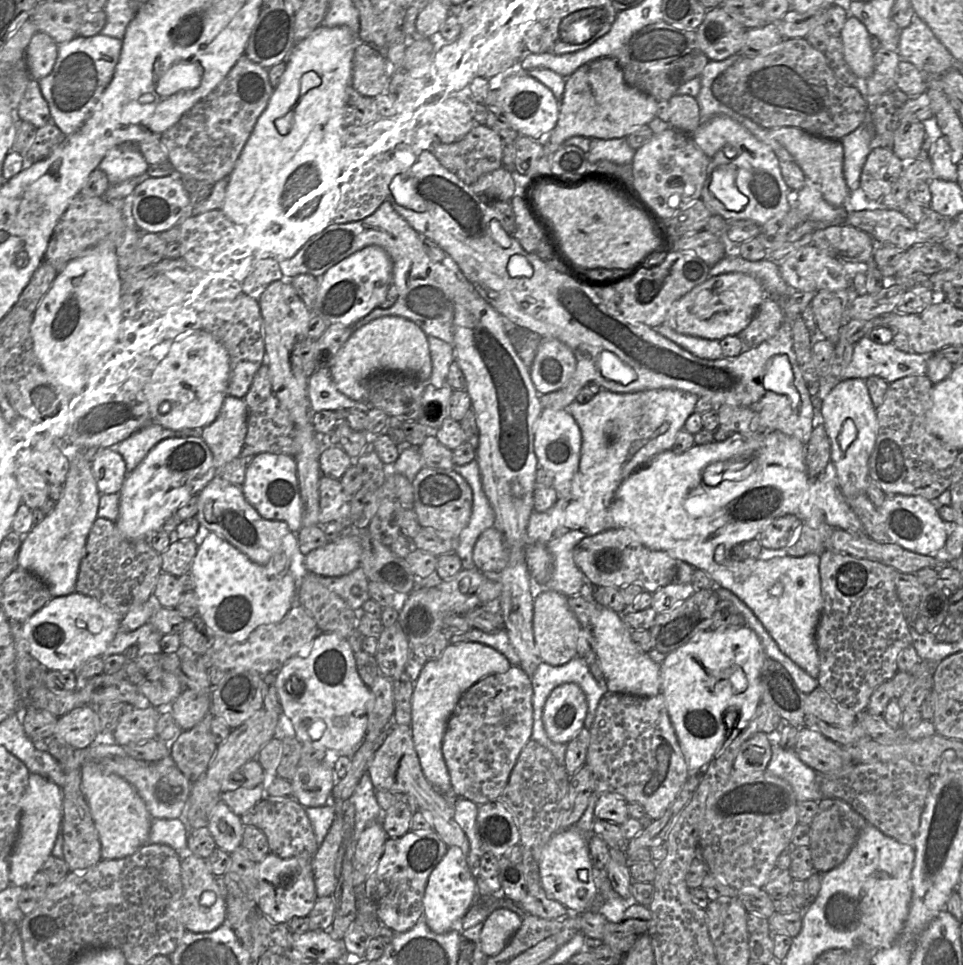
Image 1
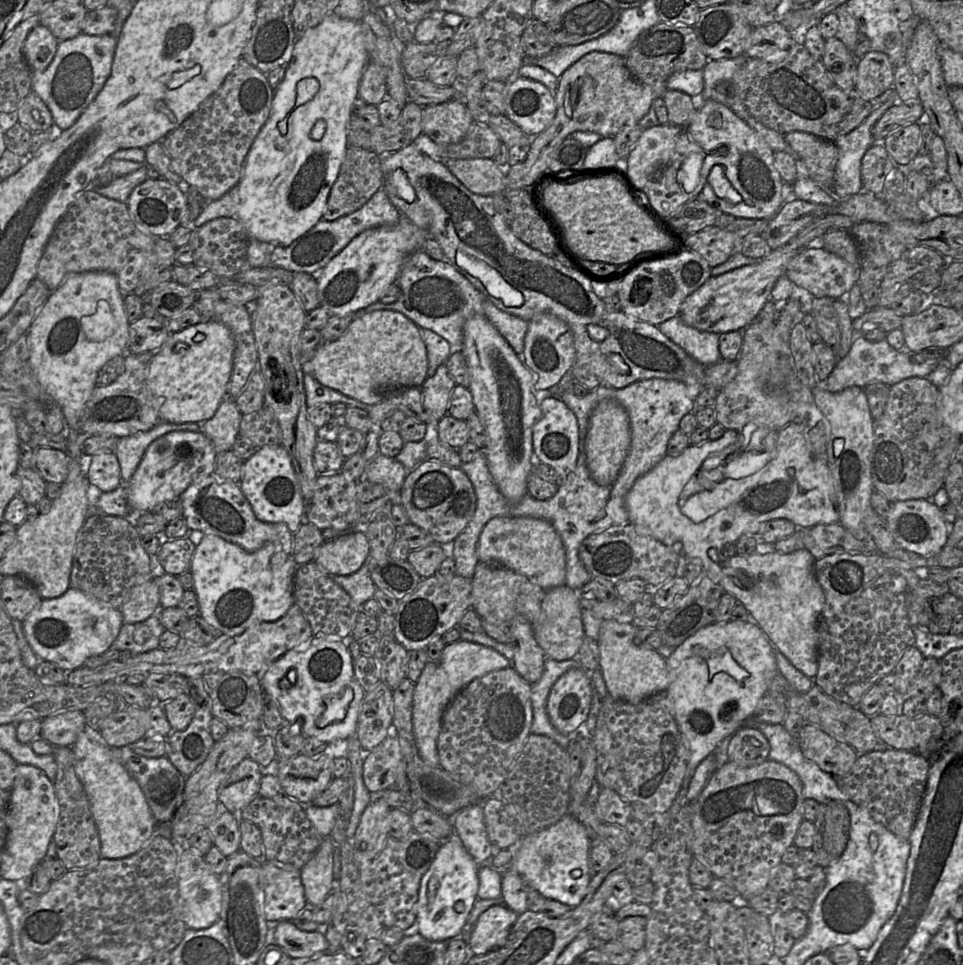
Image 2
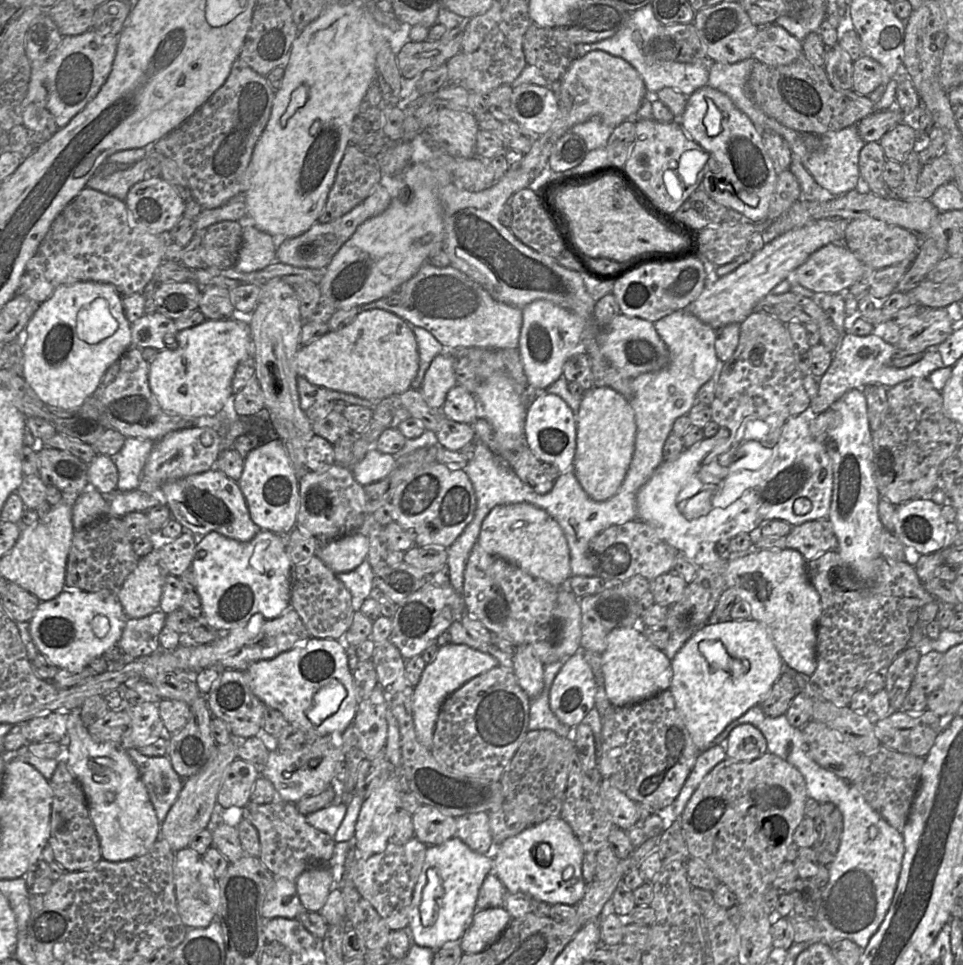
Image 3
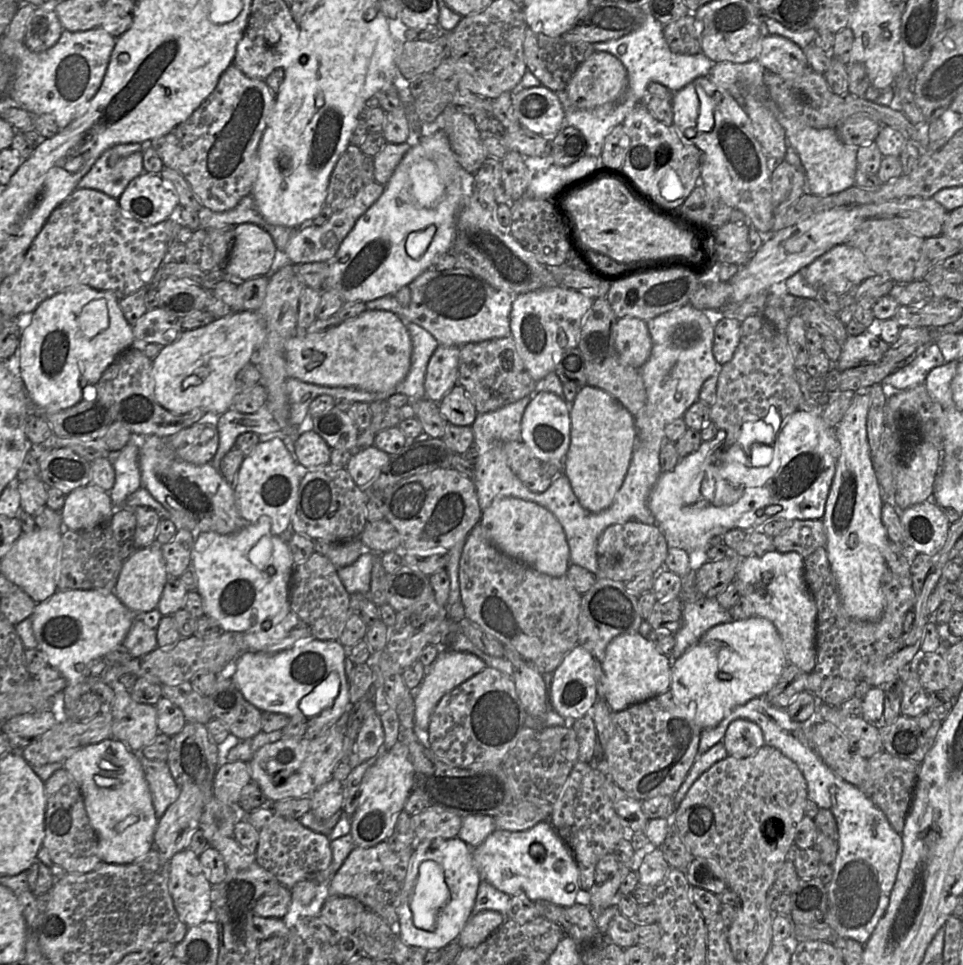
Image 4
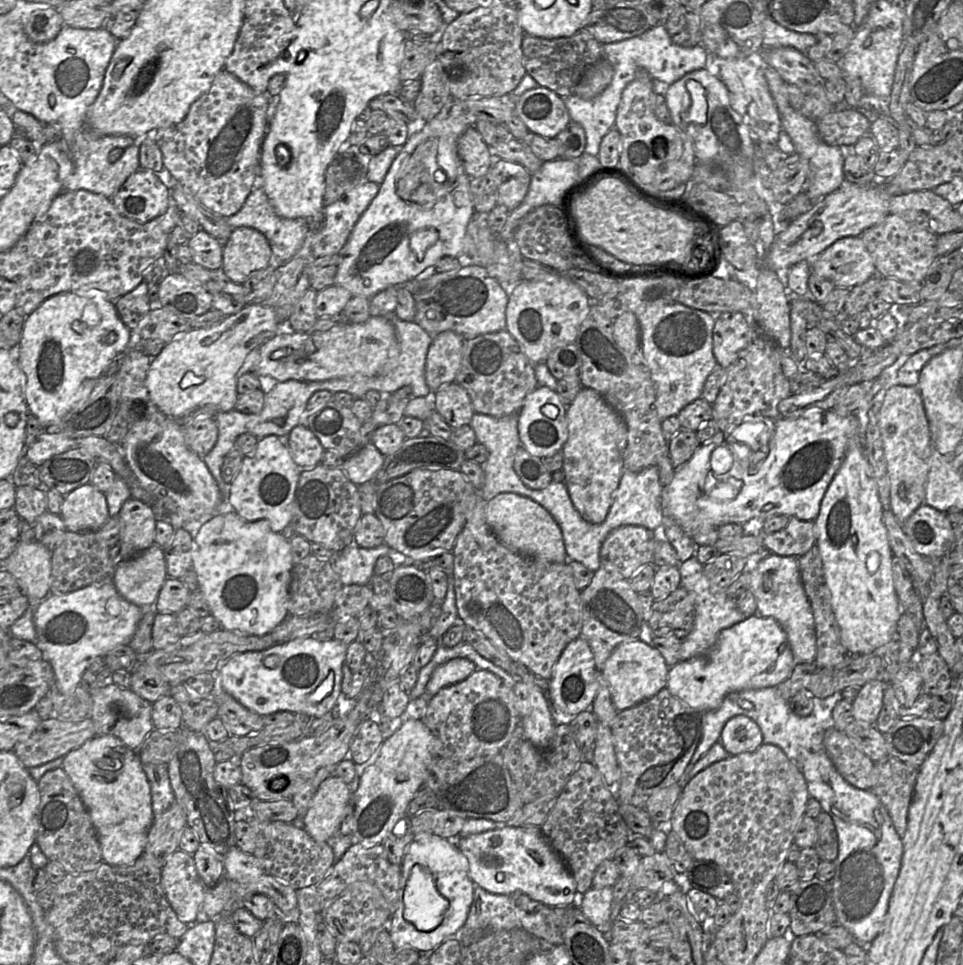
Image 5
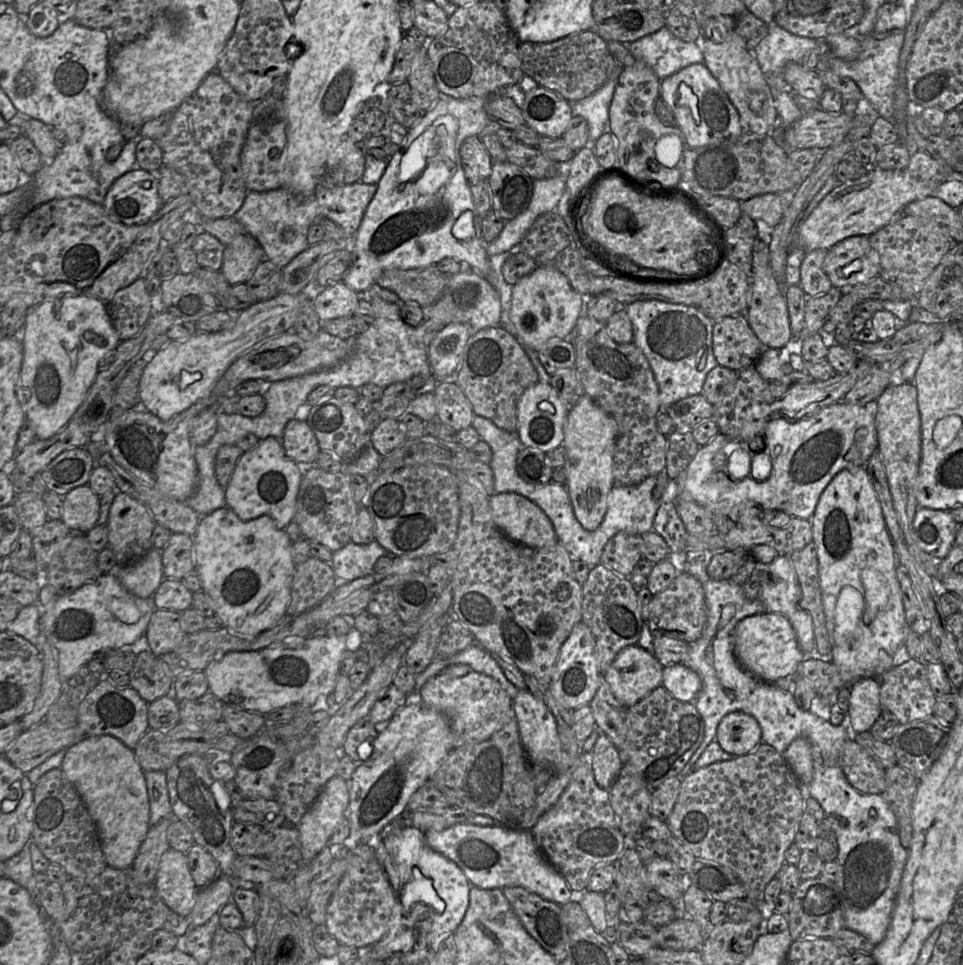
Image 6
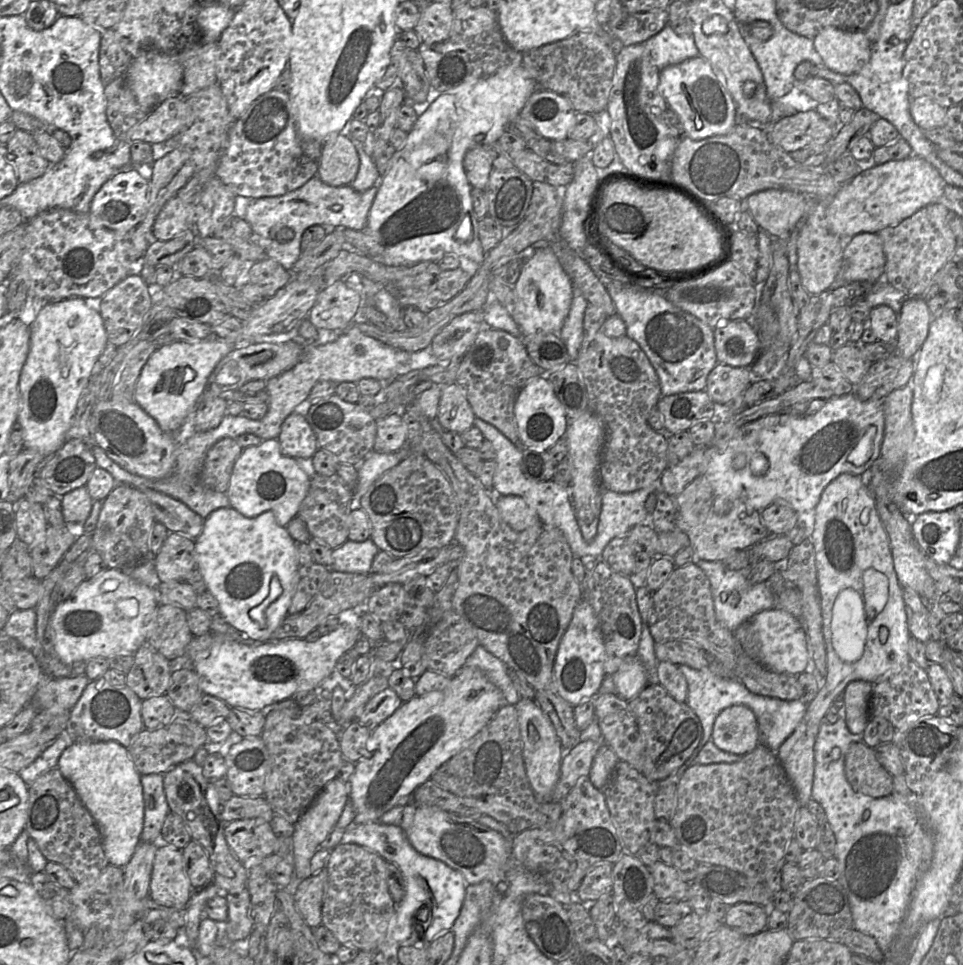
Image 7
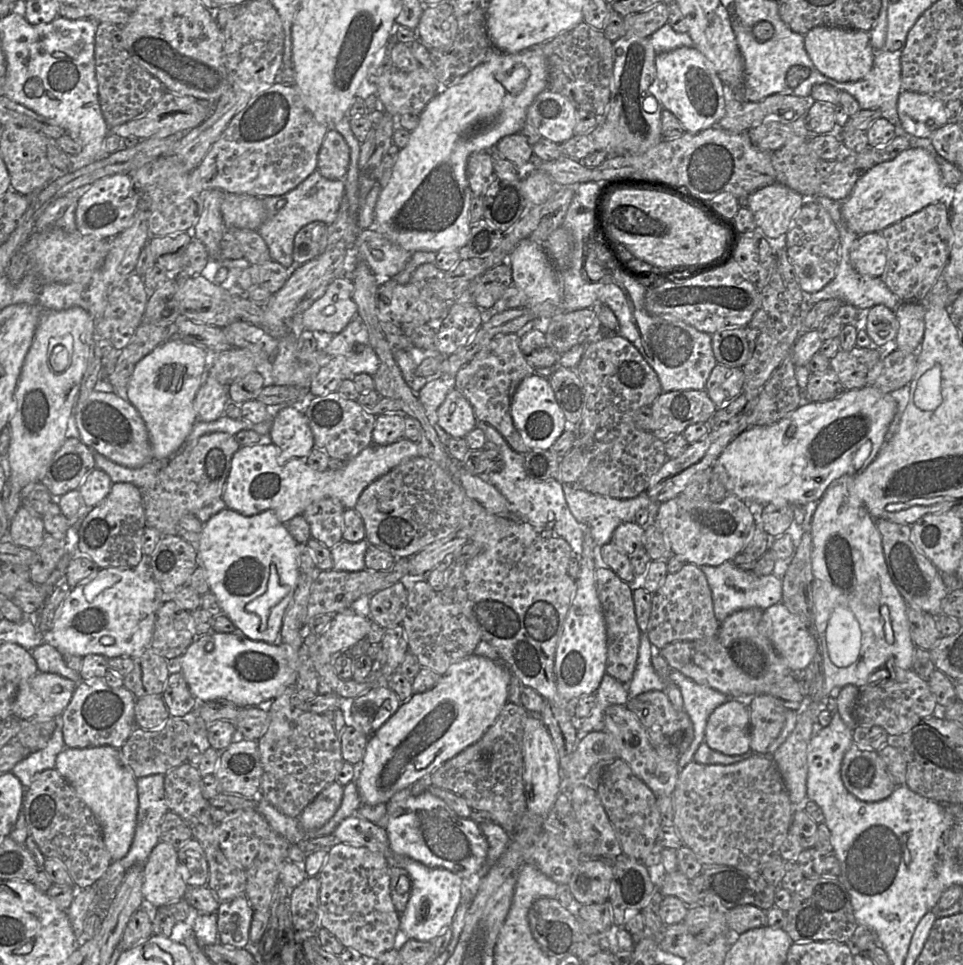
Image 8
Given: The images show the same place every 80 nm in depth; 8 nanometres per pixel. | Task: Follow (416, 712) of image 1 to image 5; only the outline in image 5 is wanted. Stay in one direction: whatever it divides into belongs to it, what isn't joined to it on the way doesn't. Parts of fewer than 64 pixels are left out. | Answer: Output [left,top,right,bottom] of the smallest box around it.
[420,658,477,700]

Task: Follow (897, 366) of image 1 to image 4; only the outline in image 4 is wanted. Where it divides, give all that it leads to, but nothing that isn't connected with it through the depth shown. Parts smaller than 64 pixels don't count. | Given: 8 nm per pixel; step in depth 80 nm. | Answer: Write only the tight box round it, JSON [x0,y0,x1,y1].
[833,331,945,391]

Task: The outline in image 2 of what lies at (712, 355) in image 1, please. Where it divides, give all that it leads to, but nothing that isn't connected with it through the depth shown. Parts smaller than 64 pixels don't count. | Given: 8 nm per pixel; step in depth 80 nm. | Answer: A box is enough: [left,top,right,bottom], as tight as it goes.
[658,316,719,365]

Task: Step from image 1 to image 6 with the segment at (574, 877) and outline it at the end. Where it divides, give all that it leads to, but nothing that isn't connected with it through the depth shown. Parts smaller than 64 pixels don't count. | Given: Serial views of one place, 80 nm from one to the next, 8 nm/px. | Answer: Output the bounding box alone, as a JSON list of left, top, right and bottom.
[424,822,572,905]

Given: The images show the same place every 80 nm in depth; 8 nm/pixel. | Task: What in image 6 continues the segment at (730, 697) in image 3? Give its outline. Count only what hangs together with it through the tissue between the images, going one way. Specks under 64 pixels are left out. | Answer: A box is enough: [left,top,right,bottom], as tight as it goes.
[662,612,807,702]

